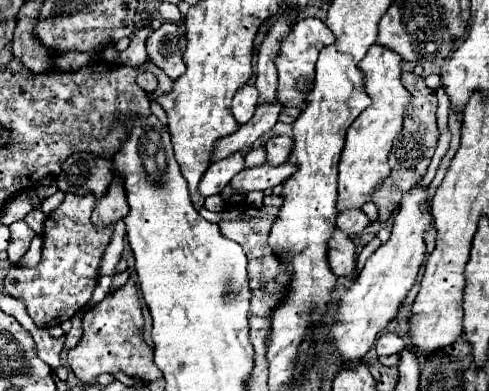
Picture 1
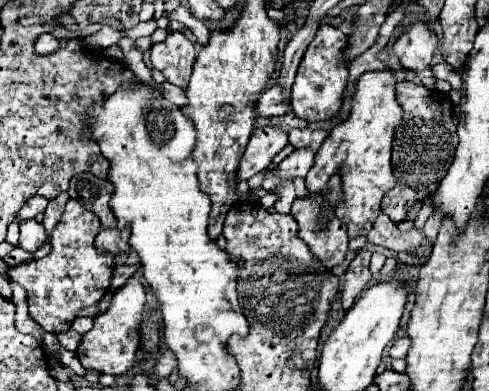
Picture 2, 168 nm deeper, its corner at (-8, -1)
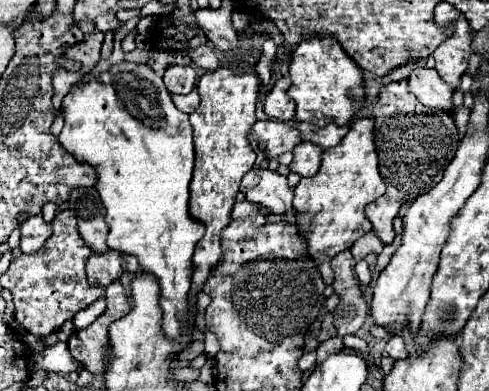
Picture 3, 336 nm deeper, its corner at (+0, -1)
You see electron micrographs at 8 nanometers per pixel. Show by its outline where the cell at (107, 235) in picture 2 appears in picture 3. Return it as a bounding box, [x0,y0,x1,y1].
[86,250,122,286]

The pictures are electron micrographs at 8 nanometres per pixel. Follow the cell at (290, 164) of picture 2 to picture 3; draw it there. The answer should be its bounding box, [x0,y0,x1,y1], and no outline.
[290,142,322,176]

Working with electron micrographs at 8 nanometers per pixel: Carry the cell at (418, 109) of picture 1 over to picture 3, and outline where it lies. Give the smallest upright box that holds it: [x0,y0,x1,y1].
[366,80,460,244]

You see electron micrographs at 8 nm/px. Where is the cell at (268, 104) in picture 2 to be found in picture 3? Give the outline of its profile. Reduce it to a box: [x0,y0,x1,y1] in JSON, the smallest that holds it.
[264,76,296,122]

